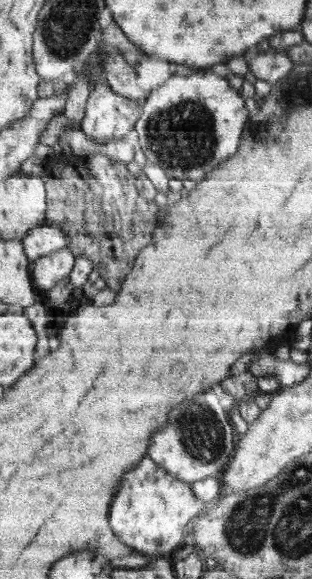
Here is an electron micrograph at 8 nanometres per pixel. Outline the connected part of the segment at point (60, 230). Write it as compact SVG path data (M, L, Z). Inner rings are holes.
M45 224L34 228L22 240L24 250L31 262L63 248L71 248L71 239L64 227Z

